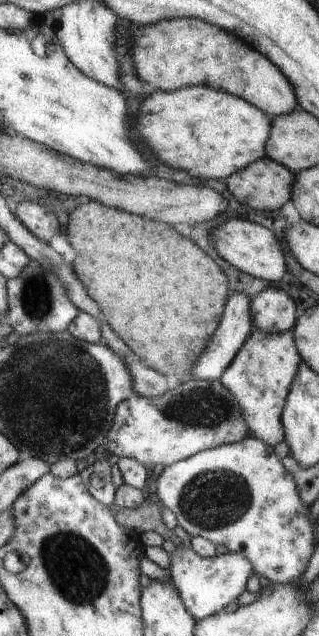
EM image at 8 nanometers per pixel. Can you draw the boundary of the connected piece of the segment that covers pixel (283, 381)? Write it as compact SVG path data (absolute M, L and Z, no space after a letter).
M255 330L239 351L238 357L229 365L227 372L223 373L220 381L235 395L243 417L247 419L251 438L261 439L271 446L285 441L283 411L301 363L302 357L293 330L279 334Z

